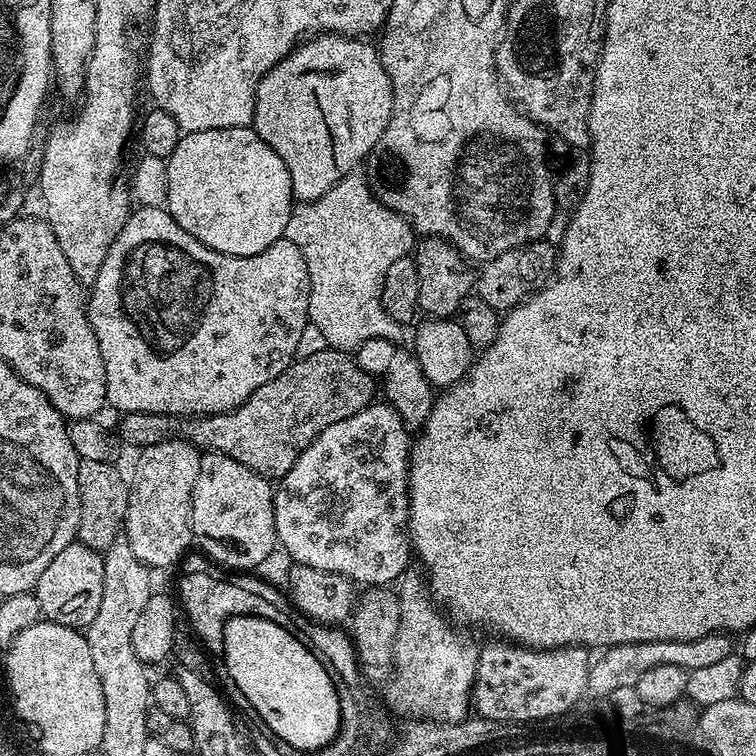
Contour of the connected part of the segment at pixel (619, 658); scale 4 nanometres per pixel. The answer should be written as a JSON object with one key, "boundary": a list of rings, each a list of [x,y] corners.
{"boundary":[[[715,632],[690,642],[667,640],[666,642],[638,642],[637,644],[619,644],[613,648],[601,651],[600,660],[604,664],[589,667],[588,688],[591,691],[607,694],[610,690],[618,690],[622,686],[636,687],[641,672],[650,670],[654,666],[678,666],[683,672],[692,673],[694,670],[704,669],[722,658],[733,655],[734,640],[728,634]]]}

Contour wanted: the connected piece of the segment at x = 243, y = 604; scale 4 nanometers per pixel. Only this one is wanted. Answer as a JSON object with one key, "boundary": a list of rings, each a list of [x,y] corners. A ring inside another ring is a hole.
{"boundary":[[[181,560],[178,565],[177,581],[176,588],[180,591],[179,607],[183,615],[184,612],[188,615],[193,628],[191,631],[195,633],[205,649],[212,650],[215,644],[217,647],[218,642],[223,641],[224,627],[226,622],[230,622],[232,616],[265,616],[300,640],[300,632],[296,632],[296,628],[288,624],[288,616],[284,616],[284,612],[289,612],[293,607],[289,597],[285,593],[283,596],[274,585],[259,580],[256,574],[230,574],[230,582],[218,582],[218,578],[210,578],[204,572],[186,574],[186,562]]]}

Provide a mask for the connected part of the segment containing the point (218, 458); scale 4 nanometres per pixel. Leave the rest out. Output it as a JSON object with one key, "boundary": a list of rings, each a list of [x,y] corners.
{"boundary":[[[205,451],[200,457],[198,482],[194,482],[192,535],[198,544],[200,540],[199,551],[225,569],[256,570],[278,548],[274,488],[269,477],[260,476],[226,454]]]}

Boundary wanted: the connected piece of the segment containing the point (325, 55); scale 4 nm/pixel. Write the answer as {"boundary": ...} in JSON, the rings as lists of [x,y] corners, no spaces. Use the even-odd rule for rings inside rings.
{"boundary":[[[339,34],[313,35],[311,38],[297,44],[289,56],[282,58],[282,62],[275,64],[258,82],[251,127],[256,129],[257,134],[262,138],[262,142],[266,142],[266,146],[270,146],[270,150],[274,150],[274,154],[278,154],[278,158],[282,158],[282,162],[286,162],[286,170],[290,170],[292,194],[297,201],[307,202],[322,198],[322,194],[326,194],[326,190],[334,187],[339,180],[353,175],[359,169],[356,167],[371,154],[372,147],[375,149],[379,145],[382,134],[390,122],[392,83],[380,61],[377,45],[375,43],[367,44],[368,42],[364,38],[349,38]]]}

